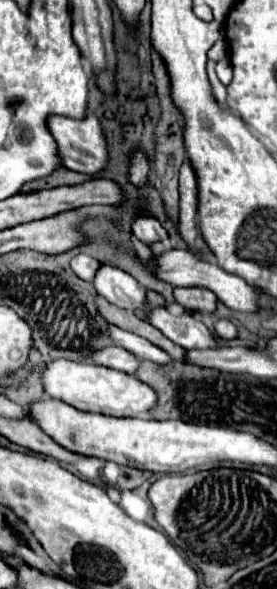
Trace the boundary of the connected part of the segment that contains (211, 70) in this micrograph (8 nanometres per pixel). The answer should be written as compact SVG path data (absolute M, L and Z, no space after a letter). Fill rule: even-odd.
M208 60L207 66L206 66L206 72L207 76L212 88L213 95L218 103L220 103L220 106L227 110L228 107L226 105L227 100L227 90L226 87L220 82L216 75L215 66L216 62Z

